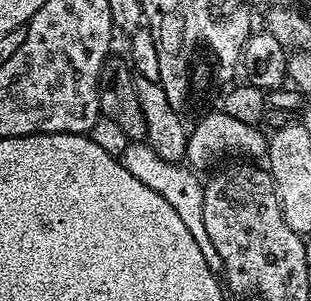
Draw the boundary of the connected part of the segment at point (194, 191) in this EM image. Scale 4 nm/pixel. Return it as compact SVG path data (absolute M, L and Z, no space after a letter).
M133 141L128 144L124 152L119 154L119 158L120 162L126 167L126 171L130 171L130 175L134 175L134 179L139 179L150 193L162 195L162 199L166 203L170 203L172 210L178 214L180 224L189 229L190 235L194 235L194 243L198 243L208 266L214 271L223 270L224 260L222 255L218 255L214 243L210 243L210 234L206 231L206 223L202 220L204 187L201 178L196 178L199 176L183 164L162 159L144 141Z

